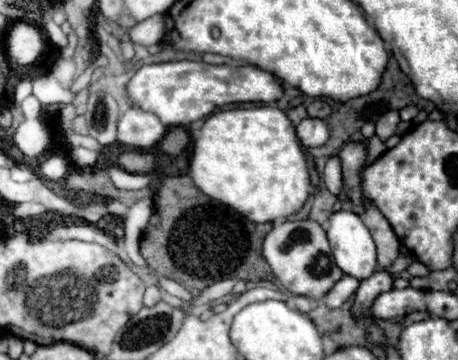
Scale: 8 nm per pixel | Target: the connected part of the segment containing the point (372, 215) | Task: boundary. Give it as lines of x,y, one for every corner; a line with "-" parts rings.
368,207
368,211
362,215
362,221
370,229
372,239
378,247
380,269
388,269
400,255
400,239
396,237
390,223
382,217
382,213
376,207

